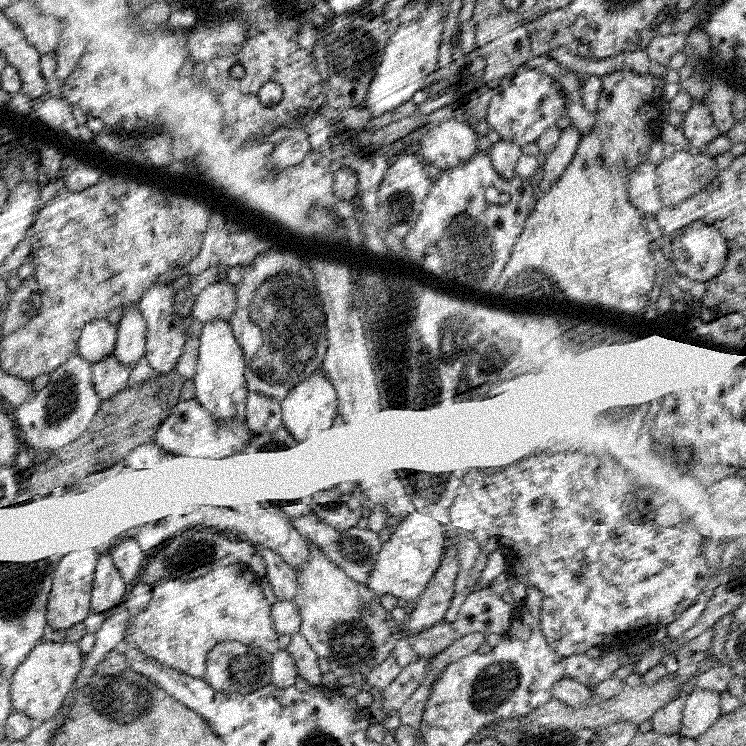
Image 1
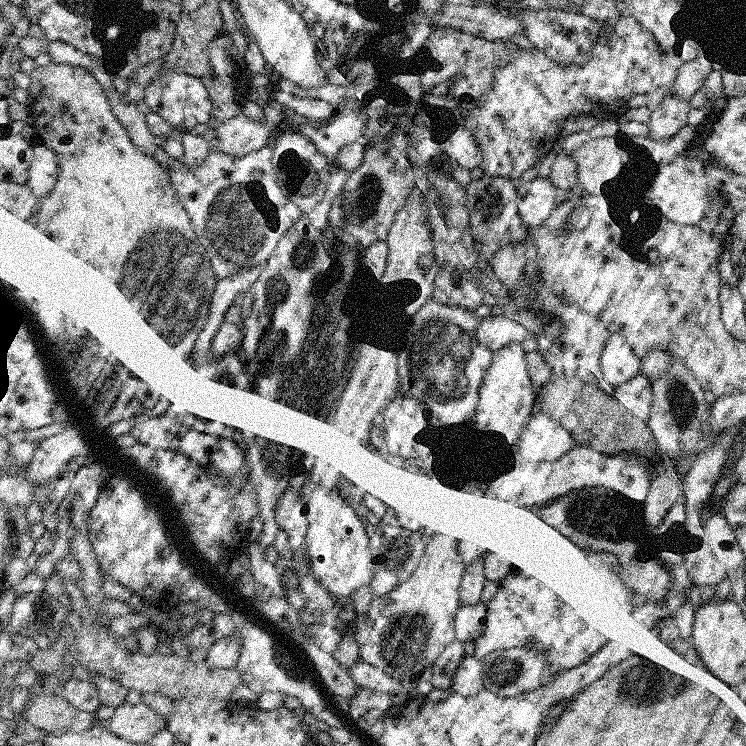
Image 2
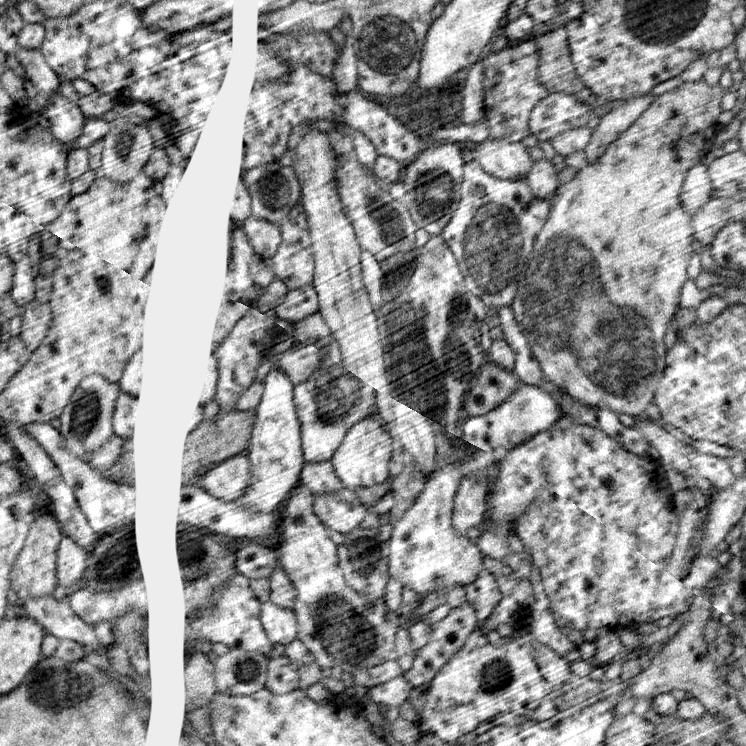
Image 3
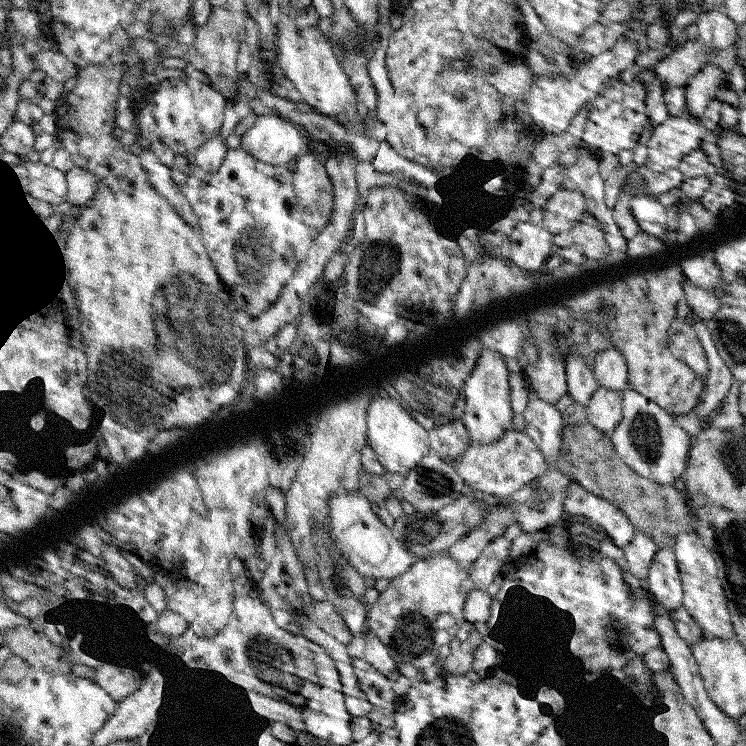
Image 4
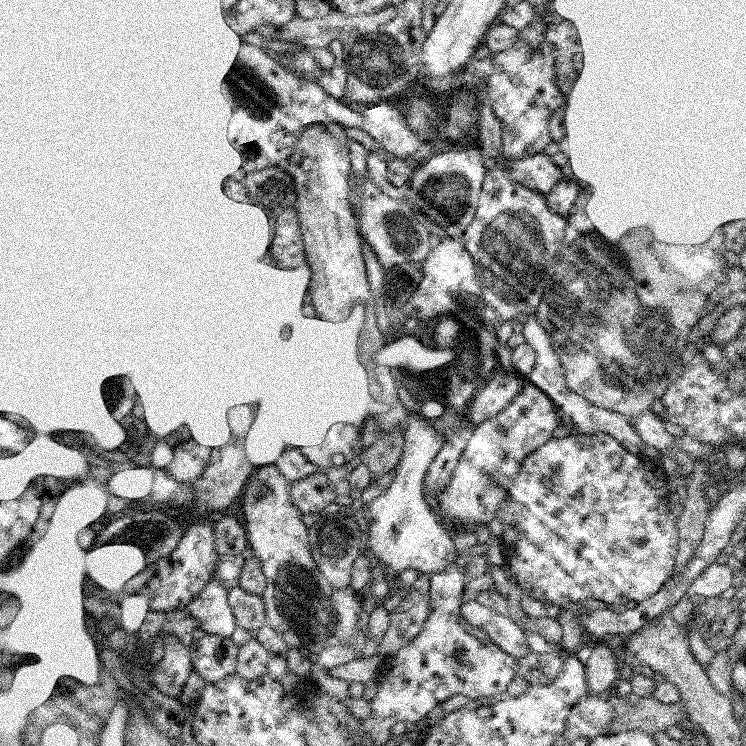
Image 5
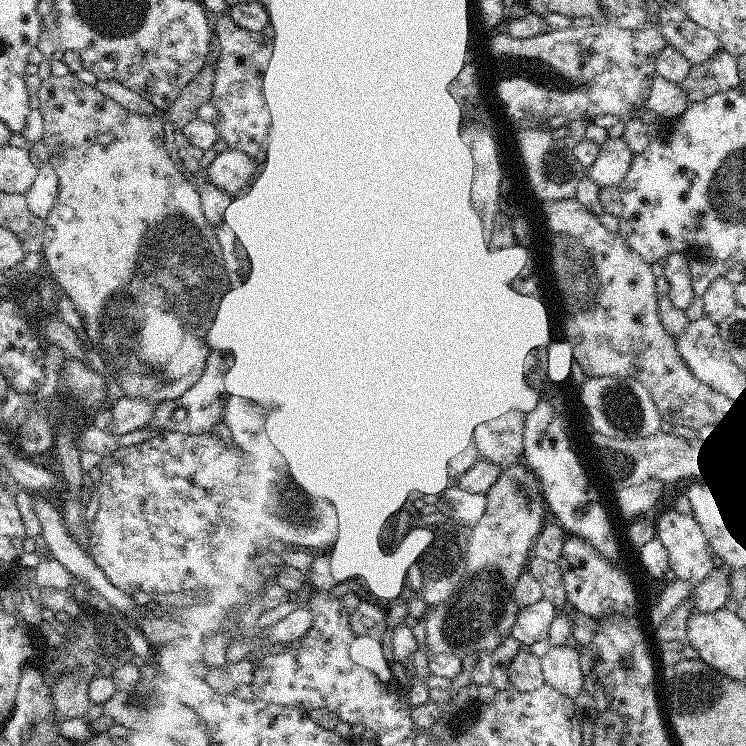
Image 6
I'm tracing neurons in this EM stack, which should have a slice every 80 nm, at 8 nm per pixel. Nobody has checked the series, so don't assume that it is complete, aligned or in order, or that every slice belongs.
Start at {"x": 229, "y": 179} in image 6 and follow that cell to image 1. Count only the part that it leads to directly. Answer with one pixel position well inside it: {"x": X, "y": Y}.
{"x": 449, "y": 144}

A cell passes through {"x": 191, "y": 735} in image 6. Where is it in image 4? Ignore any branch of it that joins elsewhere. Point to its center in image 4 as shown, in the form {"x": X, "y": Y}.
{"x": 117, "y": 683}

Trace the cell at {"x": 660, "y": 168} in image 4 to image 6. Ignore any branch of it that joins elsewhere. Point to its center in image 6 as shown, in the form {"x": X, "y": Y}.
{"x": 612, "y": 158}

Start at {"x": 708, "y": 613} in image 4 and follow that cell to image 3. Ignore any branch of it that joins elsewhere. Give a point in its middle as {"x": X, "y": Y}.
{"x": 34, "y": 575}

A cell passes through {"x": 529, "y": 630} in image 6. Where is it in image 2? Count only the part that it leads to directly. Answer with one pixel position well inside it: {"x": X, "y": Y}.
{"x": 470, "y": 622}

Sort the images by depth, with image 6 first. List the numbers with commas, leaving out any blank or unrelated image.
6, 5, 3, 2, 1, 4

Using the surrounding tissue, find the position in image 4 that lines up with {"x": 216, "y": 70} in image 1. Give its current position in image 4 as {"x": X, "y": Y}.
{"x": 484, "y": 94}

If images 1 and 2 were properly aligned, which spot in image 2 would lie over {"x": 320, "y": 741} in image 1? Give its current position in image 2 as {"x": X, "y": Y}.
{"x": 424, "y": 745}

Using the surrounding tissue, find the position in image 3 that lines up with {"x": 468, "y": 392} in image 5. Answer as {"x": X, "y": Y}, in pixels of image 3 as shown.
{"x": 454, "y": 388}

